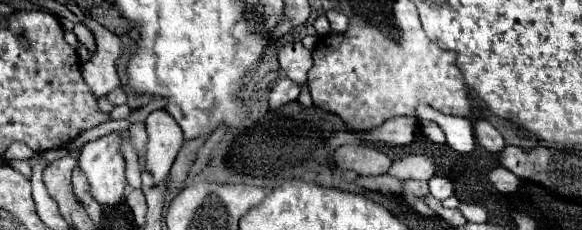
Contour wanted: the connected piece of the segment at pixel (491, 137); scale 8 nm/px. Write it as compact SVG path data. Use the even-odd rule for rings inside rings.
M478 119L478 121L476 121L476 125L474 125L474 135L476 135L478 143L480 143L484 149L492 151L492 153L502 151L504 145L506 145L504 139L502 139L502 135L500 135L486 119Z

